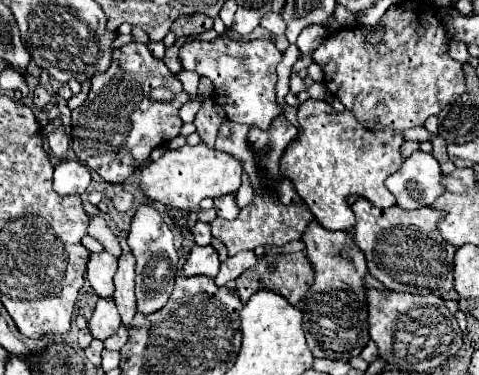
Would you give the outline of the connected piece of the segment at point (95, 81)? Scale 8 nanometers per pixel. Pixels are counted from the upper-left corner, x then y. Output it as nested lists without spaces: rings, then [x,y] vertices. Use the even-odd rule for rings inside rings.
[[[127,43],[113,51],[113,67],[91,79],[87,101],[73,109],[71,147],[81,163],[97,171],[109,183],[123,183],[135,169],[145,165],[153,147],[165,145],[179,135],[181,119],[177,111],[189,95],[183,91],[179,79],[167,69],[161,59],[155,59],[147,45]],[[165,85],[175,93],[171,103],[157,103],[149,99],[153,87]]]

